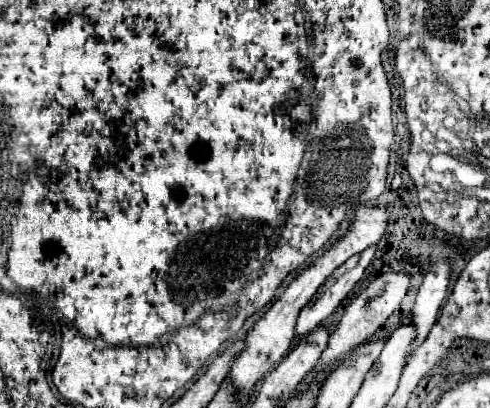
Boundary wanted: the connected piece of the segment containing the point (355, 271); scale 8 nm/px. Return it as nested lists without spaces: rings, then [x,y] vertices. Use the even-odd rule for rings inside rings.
[[[376,245],[368,247],[366,251],[350,257],[344,265],[340,265],[324,283],[318,287],[316,295],[310,299],[310,303],[300,311],[296,321],[296,337],[306,337],[310,331],[314,331],[326,317],[330,317],[346,299],[346,295],[354,289],[354,285],[362,279],[366,267],[370,265],[374,257]]]

